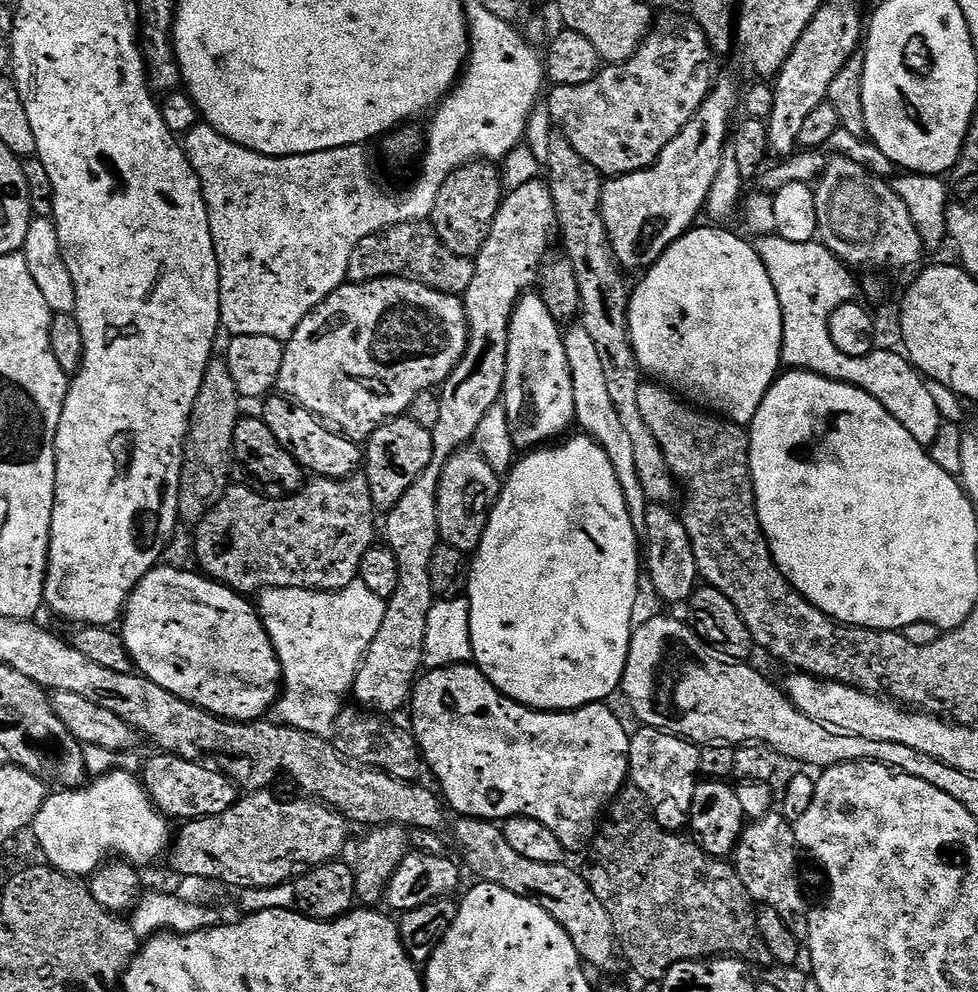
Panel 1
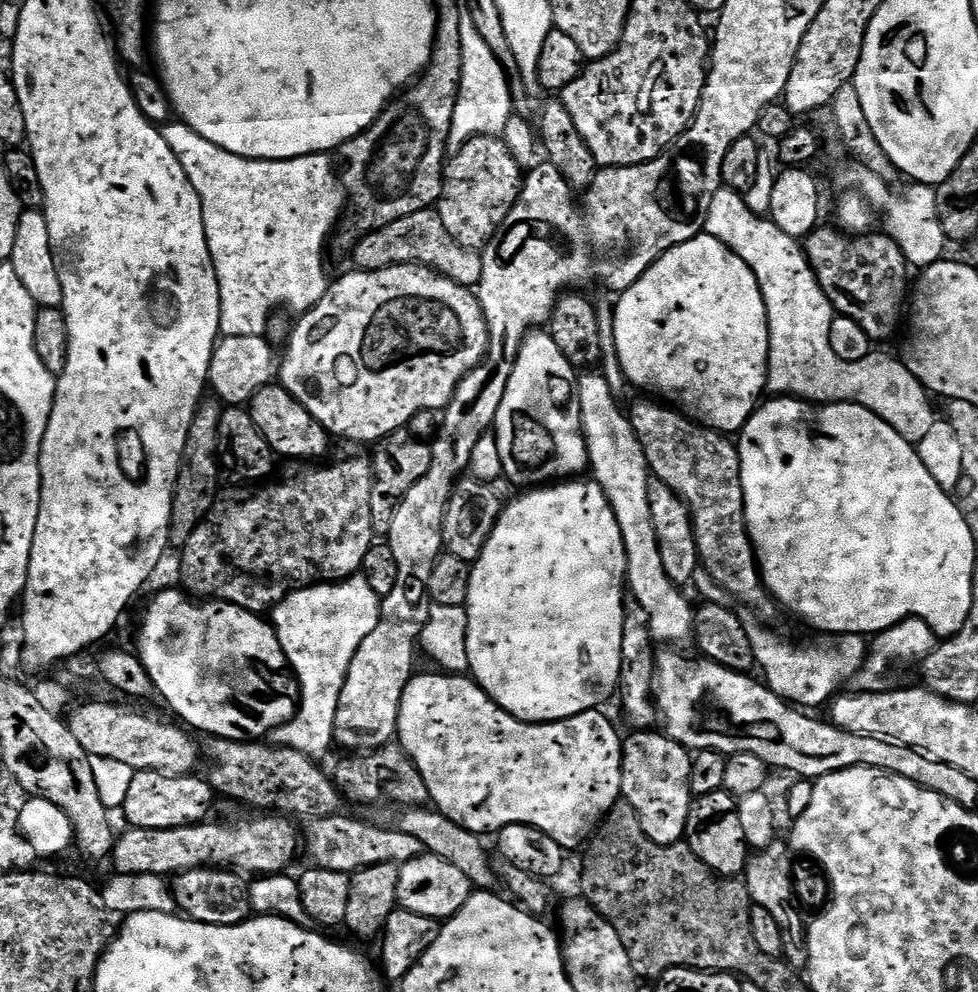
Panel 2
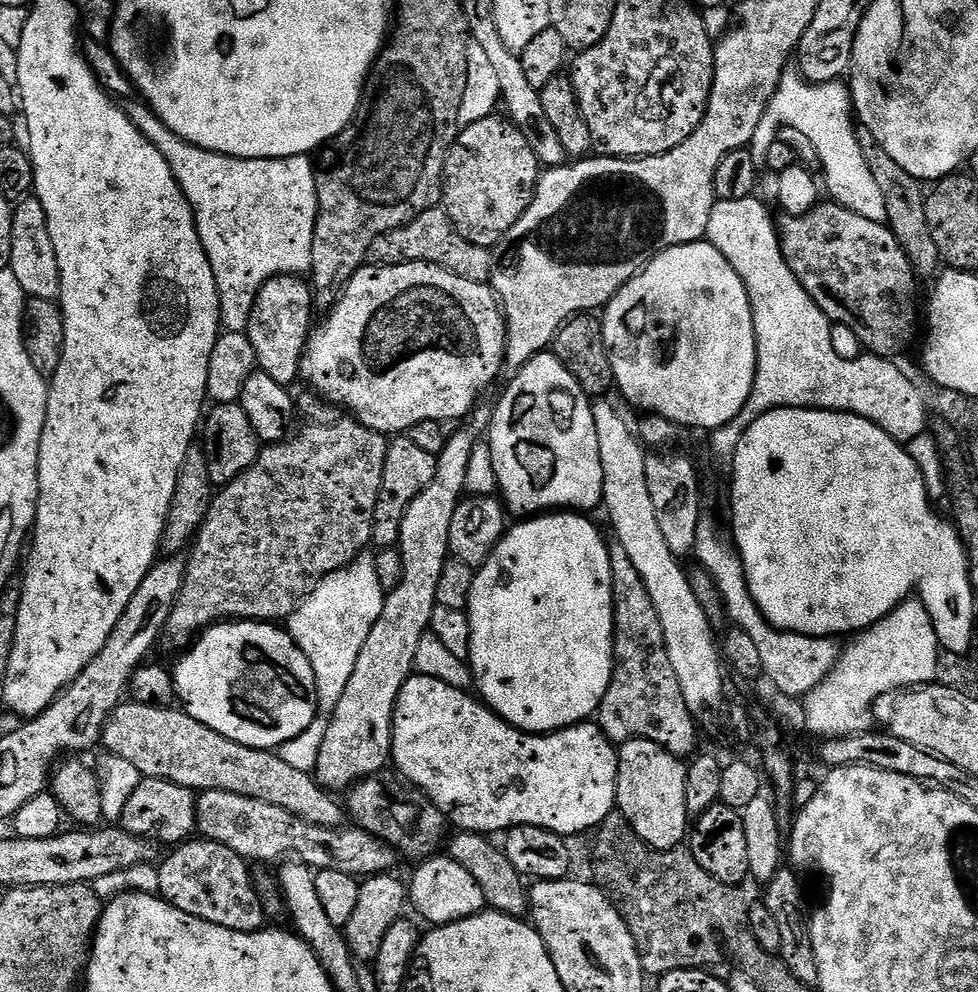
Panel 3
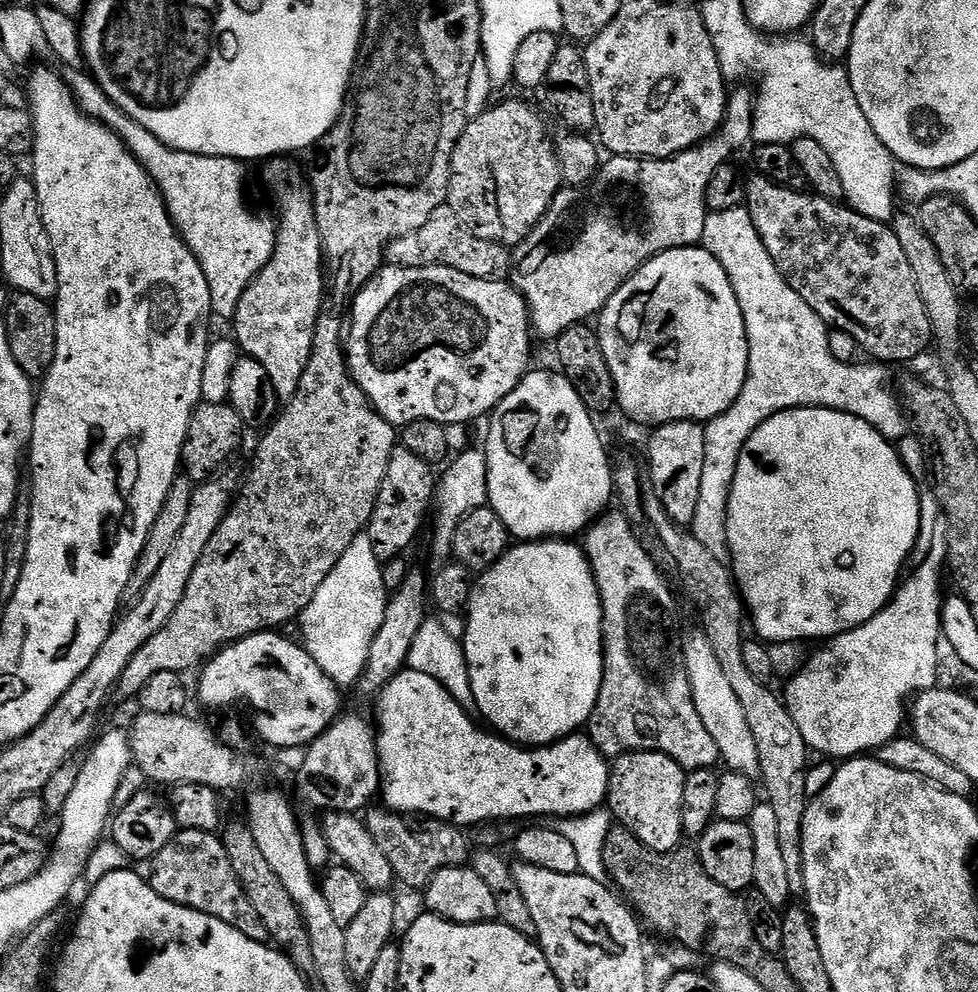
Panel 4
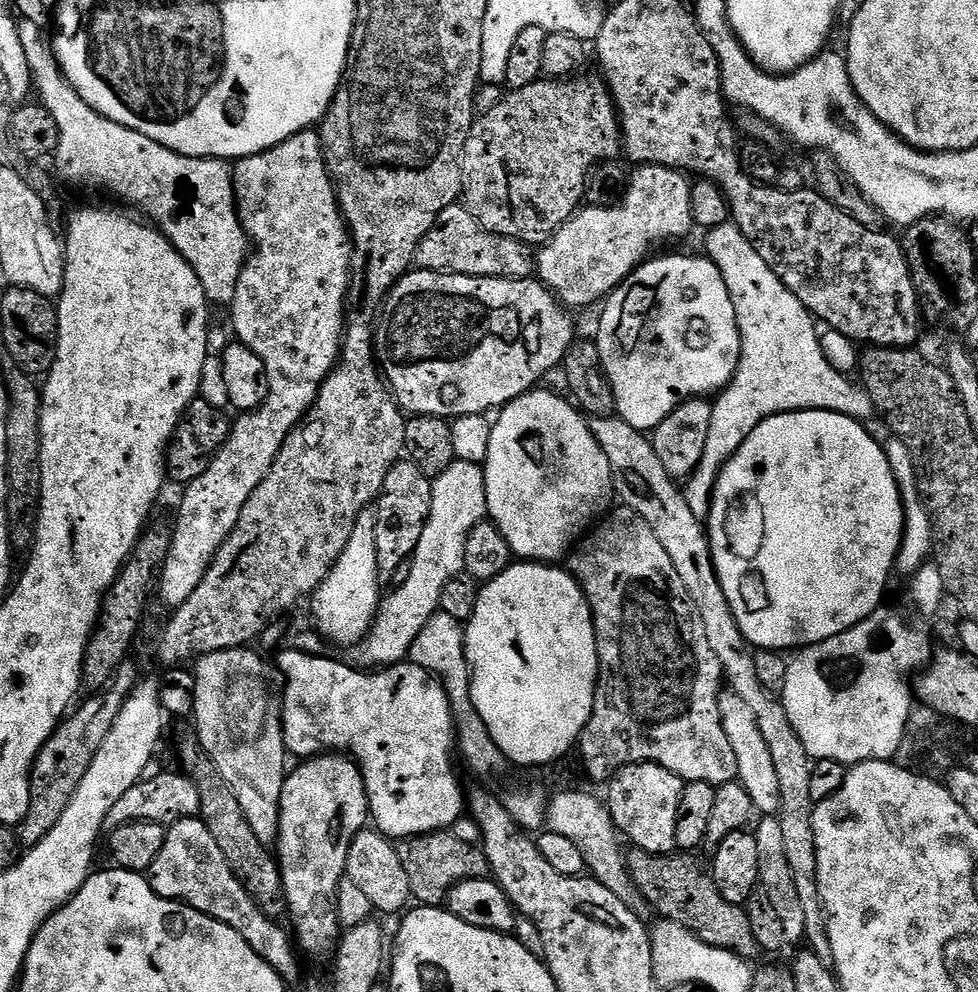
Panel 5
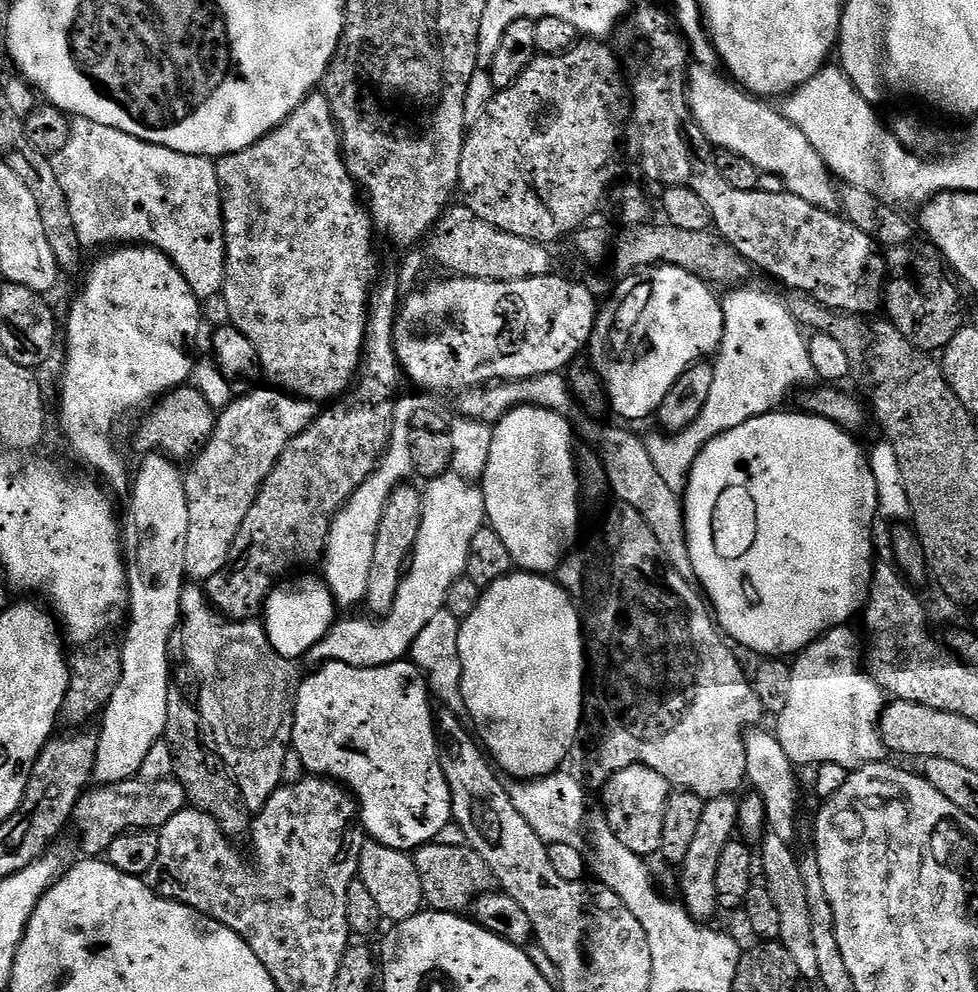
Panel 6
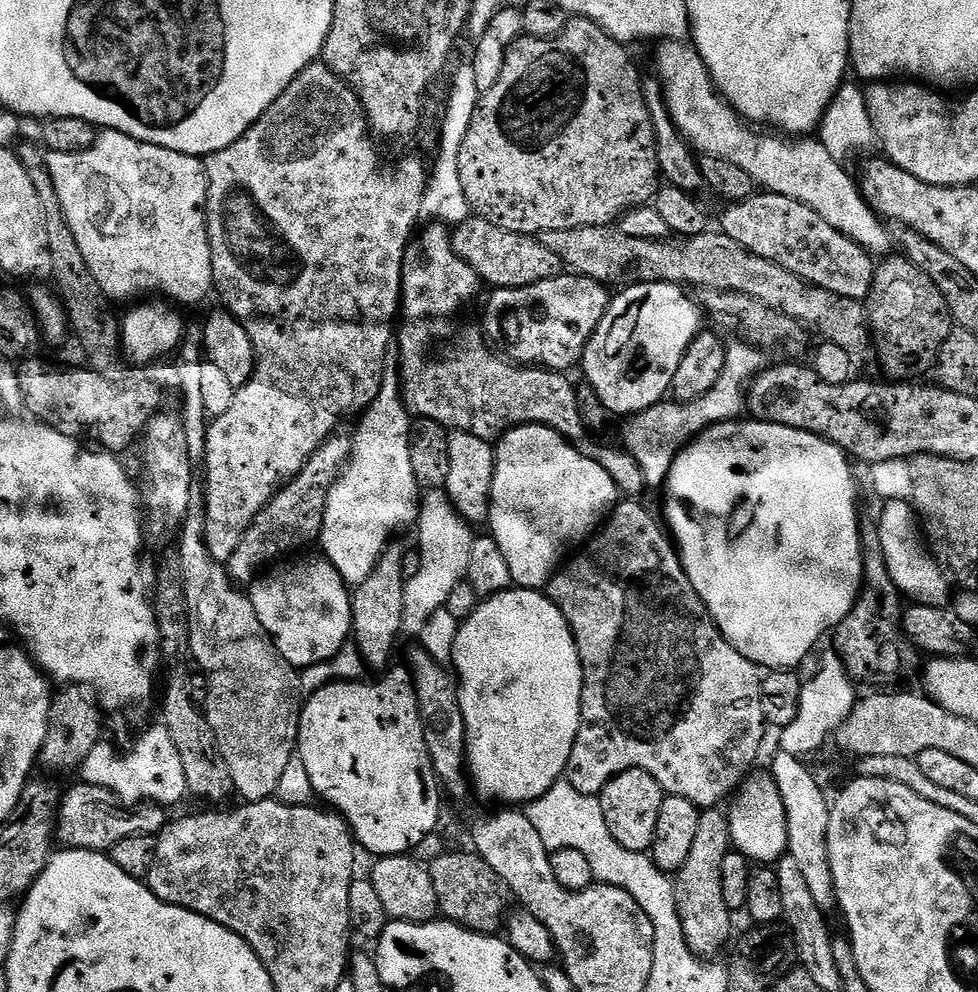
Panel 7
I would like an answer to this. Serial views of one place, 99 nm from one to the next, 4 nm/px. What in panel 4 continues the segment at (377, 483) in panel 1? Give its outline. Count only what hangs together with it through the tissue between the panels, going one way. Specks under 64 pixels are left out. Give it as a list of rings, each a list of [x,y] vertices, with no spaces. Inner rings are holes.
[[[397,446],[392,452],[390,462],[386,466],[386,478],[382,478],[382,490],[378,490],[378,502],[374,506],[374,514],[370,518],[366,535],[370,538],[370,546],[374,546],[374,554],[381,562],[403,557],[408,547],[416,540],[424,519],[429,519],[430,509],[436,499],[438,476],[433,465],[426,463],[418,454]]]

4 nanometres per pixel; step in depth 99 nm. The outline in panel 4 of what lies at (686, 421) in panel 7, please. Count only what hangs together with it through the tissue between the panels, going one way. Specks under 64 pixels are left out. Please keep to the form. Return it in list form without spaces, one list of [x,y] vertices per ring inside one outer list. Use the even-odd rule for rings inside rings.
[[[741,206],[734,210],[718,210],[709,212],[700,244],[726,270],[730,278],[730,286],[734,286],[734,294],[738,298],[738,306],[742,306],[742,318],[746,322],[746,338],[748,339],[748,377],[742,386],[742,394],[722,414],[704,424],[706,434],[706,462],[702,466],[702,490],[698,498],[698,511],[694,514],[694,522],[690,525],[690,531],[714,558],[727,561],[728,539],[726,538],[726,518],[728,517],[728,503],[730,502],[730,490],[734,486],[734,474],[738,470],[738,458],[750,442],[750,434],[762,426],[762,422],[769,420],[774,414],[785,412],[791,408],[825,408],[826,410],[838,410],[850,414],[854,418],[862,418],[878,434],[882,434],[887,440],[899,442],[910,432],[910,417],[898,395],[897,389],[892,388],[888,381],[889,369],[880,362],[838,362],[834,354],[830,354],[830,331],[824,319],[810,306],[806,306],[806,298],[786,282],[784,275],[774,266],[774,258],[770,258],[770,250],[762,242],[754,222],[750,218],[747,207]]]

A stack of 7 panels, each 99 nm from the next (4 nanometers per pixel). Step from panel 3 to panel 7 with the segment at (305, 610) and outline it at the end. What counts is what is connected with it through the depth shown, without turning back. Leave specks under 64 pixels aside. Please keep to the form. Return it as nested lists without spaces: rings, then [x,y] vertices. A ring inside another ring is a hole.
[[[393,342],[388,347],[386,362],[384,363],[384,381],[380,387],[378,398],[363,413],[359,421],[360,430],[354,434],[352,442],[352,456],[348,460],[344,471],[336,480],[336,485],[330,490],[326,498],[326,514],[320,531],[319,547],[324,559],[329,560],[342,574],[345,584],[355,586],[366,582],[370,570],[378,562],[385,548],[393,543],[395,532],[408,528],[420,519],[420,502],[422,490],[414,478],[414,466],[410,466],[410,438],[412,437],[413,417],[404,405],[404,393],[400,379],[400,345]]]

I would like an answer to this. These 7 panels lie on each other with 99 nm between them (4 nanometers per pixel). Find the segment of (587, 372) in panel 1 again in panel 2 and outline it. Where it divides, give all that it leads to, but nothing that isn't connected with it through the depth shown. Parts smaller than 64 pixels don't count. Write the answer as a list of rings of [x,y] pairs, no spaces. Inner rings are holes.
[[[588,370],[576,382],[576,400],[580,403],[580,417],[584,427],[584,441],[588,447],[588,468],[591,479],[606,494],[618,518],[618,530],[622,530],[622,542],[626,546],[626,577],[630,596],[642,606],[648,615],[648,625],[653,641],[665,640],[665,645],[680,646],[683,640],[694,636],[696,614],[694,604],[683,596],[681,585],[670,582],[670,574],[662,566],[662,550],[658,550],[658,534],[654,534],[654,518],[650,518],[650,473],[646,454],[632,429],[631,419],[620,409],[612,384],[600,370]]]

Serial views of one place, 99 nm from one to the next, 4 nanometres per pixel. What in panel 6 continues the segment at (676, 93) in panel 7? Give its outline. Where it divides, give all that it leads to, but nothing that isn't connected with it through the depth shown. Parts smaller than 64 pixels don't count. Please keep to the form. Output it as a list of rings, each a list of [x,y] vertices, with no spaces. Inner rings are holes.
[[[696,64],[688,73],[688,111],[694,124],[696,120],[697,126],[700,127],[701,134],[716,147],[716,150],[738,154],[738,158],[754,162],[754,166],[758,166],[758,170],[765,177],[780,176],[781,182],[788,187],[785,189],[791,195],[800,196],[806,202],[810,202],[810,206],[818,206],[818,210],[839,213],[841,206],[837,181],[826,166],[822,154],[818,154],[818,150],[810,146],[810,138],[806,138],[806,134],[802,134],[802,130],[798,130],[798,126],[794,126],[794,122],[790,122],[781,109],[779,112],[778,109],[771,108],[768,105],[771,103],[767,99],[745,92],[727,75],[719,76],[716,70],[707,64]]]

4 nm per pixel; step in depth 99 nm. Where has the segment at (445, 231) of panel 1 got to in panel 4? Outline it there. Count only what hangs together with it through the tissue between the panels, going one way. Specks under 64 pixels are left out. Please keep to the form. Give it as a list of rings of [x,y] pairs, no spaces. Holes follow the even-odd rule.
[[[520,100],[495,104],[480,115],[471,117],[464,125],[464,133],[454,146],[446,204],[478,238],[486,242],[515,246],[532,233],[533,226],[548,213],[553,198],[560,193],[560,164],[550,134],[548,138],[548,128],[544,125],[543,118],[530,105],[523,104]]]

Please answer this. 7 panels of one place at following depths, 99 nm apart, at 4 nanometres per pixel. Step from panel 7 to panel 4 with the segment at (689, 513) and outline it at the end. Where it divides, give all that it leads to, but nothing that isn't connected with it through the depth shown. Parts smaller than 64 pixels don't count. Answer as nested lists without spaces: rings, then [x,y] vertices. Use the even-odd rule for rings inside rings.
[[[791,408],[762,422],[762,426],[758,426],[758,430],[750,434],[750,442],[746,442],[738,458],[738,470],[734,474],[726,518],[730,571],[740,590],[751,627],[752,624],[756,627],[755,635],[761,641],[771,642],[773,645],[809,642],[808,640],[824,642],[870,622],[888,605],[896,591],[898,581],[905,571],[904,563],[909,563],[912,547],[916,544],[919,525],[920,495],[914,478],[910,478],[906,466],[900,461],[897,445],[878,434],[878,430],[874,430],[874,426],[870,426],[862,418],[825,408]]]

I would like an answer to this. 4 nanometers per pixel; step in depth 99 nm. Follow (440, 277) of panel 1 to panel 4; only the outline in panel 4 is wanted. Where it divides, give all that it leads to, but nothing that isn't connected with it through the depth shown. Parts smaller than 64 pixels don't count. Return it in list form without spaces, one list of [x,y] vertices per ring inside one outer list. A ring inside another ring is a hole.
[[[447,206],[434,210],[422,230],[406,234],[388,245],[386,260],[394,268],[425,268],[426,266],[446,266],[462,274],[470,274],[483,280],[509,279],[514,256],[505,245],[498,242],[486,242],[478,238]]]

